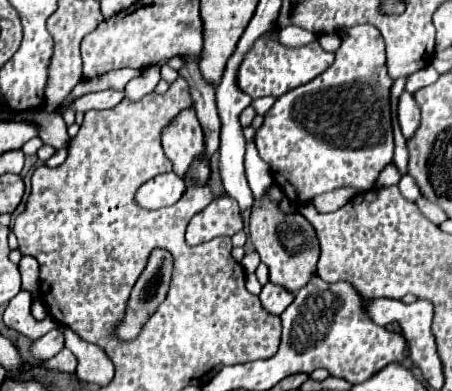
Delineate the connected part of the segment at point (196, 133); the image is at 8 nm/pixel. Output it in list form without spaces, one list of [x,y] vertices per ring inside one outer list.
[[[193,108],[181,110],[163,128],[161,144],[167,158],[173,162],[173,172],[183,178],[189,164],[203,154],[203,132]]]

